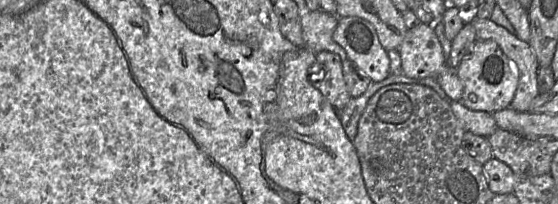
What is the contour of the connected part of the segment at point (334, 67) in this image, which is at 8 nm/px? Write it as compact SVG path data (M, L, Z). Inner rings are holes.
M328 51L317 53L308 77L310 83L337 112L343 110L350 101L351 96L347 90L338 55Z

